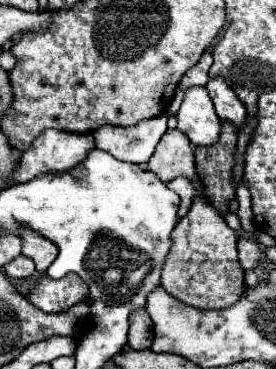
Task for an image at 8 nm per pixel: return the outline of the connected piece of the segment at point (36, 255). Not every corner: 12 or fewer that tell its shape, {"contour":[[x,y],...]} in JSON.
{"contour":[[24,229],[22,255],[36,263],[38,273],[58,257],[56,245]]}

